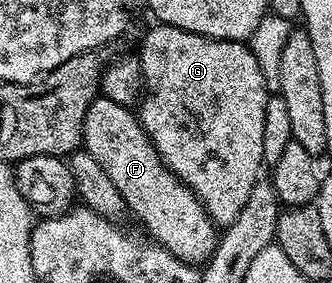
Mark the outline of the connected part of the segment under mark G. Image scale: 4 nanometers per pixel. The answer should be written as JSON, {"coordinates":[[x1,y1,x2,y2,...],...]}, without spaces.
{"coordinates":[[156,24,153,27,153,30,141,40,140,47,138,47,140,63,142,64,142,80,144,81,144,92,138,103,140,123,150,136,158,156,162,156,162,160,170,168,170,172,174,172,174,176,178,176,178,180,182,180,182,184,186,184,192,189,194,196,198,196,198,200,204,205,206,212,211,216,217,227,228,227,234,224,239,213,242,212,242,208,245,207,246,200,249,199,250,192,256,182,261,181,260,166,265,165,262,156,262,131,266,121,266,104,270,97,270,91,262,76,262,68,258,68,258,60,254,56,254,52,244,42,207,38,206,36,198,36,194,32,186,32,182,28,163,24]]}

